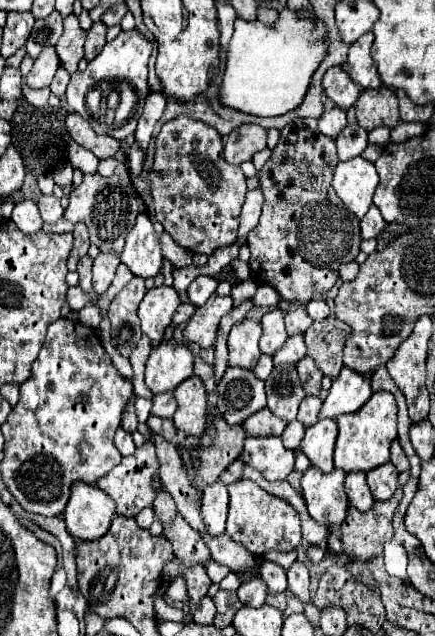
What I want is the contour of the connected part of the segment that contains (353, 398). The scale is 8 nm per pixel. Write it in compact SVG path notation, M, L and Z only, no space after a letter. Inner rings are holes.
M343 367L339 377L333 381L327 399L323 401L319 417L337 419L343 413L353 413L361 409L371 397L371 379L349 367Z

